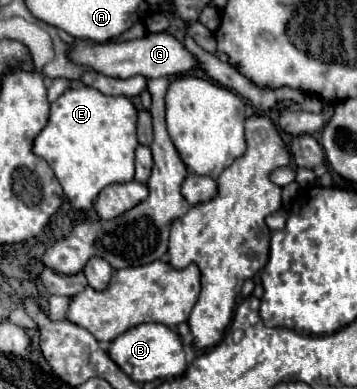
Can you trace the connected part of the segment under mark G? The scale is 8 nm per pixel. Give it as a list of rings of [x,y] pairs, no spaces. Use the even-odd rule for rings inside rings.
[[[147,34],[137,40],[119,42],[119,44],[73,44],[71,60],[85,64],[91,70],[97,70],[105,76],[113,78],[131,78],[131,76],[145,76],[145,78],[161,78],[161,76],[181,76],[193,68],[199,68],[197,58],[171,34]]]

